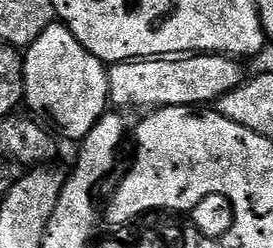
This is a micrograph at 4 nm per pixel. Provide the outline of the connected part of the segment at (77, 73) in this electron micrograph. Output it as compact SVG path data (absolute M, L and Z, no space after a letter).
M54 22L53 24L49 25L47 28L43 30L43 32L40 33L40 36L36 38L35 41L32 42L32 44L29 47L26 47L24 56L22 57L23 61L23 76L24 76L24 90L23 90L23 98L25 101L25 104L32 109L30 110L32 113L40 114L39 112L47 112L52 120L61 128L62 132L69 138L75 140L75 142L81 142L84 141L84 139L87 137L87 135L90 134L90 132L94 128L94 124L102 117L104 113L106 113L106 110L109 106L109 90L110 90L110 84L109 84L109 73L108 73L108 67L101 62L93 53L87 52L85 48L79 43L79 40L76 40L74 34L70 32L66 26L64 26L64 23L61 22Z

